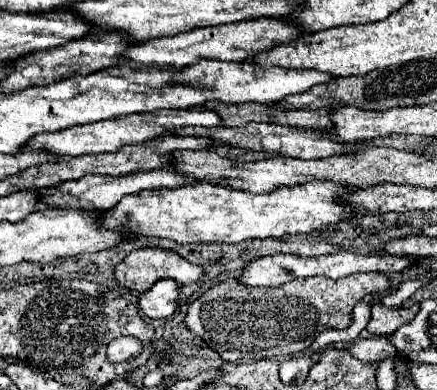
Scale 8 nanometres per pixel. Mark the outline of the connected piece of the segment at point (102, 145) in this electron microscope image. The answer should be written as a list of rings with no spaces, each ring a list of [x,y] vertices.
[[[211,109],[151,111],[151,113],[121,117],[121,119],[105,119],[85,127],[71,127],[69,131],[57,131],[57,135],[37,135],[37,139],[33,139],[33,143],[29,143],[27,149],[45,149],[45,151],[53,151],[57,155],[69,155],[69,157],[79,157],[87,153],[115,153],[125,145],[139,145],[149,139],[157,139],[161,135],[173,133],[177,127],[187,127],[187,125],[217,127],[221,125],[221,117]]]

